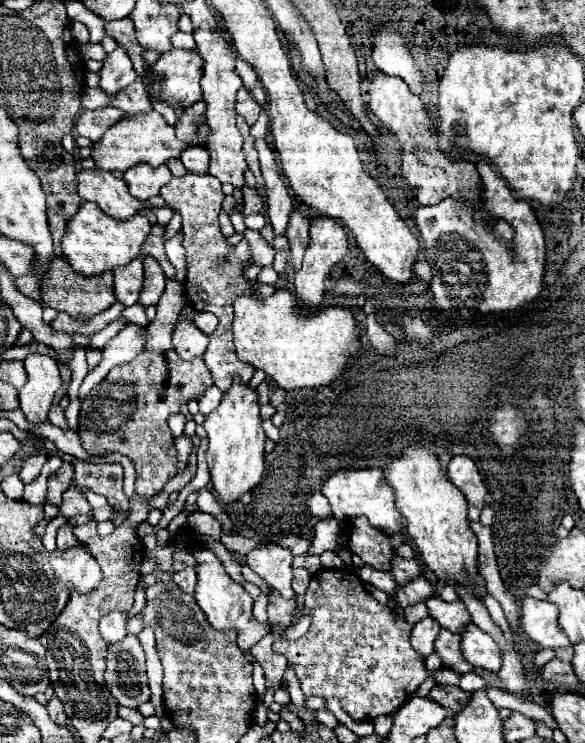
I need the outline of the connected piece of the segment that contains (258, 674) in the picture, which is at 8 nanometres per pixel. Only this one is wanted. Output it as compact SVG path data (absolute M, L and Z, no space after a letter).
M256 660L252 662L252 665L253 665L252 678L254 688L256 690L257 700L263 701L263 696L266 690L264 671Z

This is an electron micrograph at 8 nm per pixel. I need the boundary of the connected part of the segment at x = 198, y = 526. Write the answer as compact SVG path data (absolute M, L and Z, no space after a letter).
M194 512L194 514L188 516L188 524L190 524L196 532L200 532L200 534L204 534L204 536L212 536L214 540L220 540L222 536L220 524L218 524L218 520L216 520L212 514Z

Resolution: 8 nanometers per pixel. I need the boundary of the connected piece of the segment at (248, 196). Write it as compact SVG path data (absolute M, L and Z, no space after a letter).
M244 186L242 194L244 194L244 210L242 210L244 216L254 214L254 212L262 212L264 204L262 204L262 198L260 198L260 194L256 190L250 190L248 186Z

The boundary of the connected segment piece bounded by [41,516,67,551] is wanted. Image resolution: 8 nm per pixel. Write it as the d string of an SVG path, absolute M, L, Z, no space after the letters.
M57 516L48 524L45 534L42 537L42 543L48 551L54 551L56 549L56 534L57 530L62 524L66 523L64 516Z

